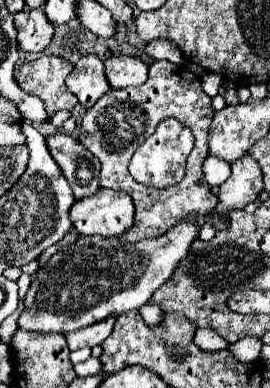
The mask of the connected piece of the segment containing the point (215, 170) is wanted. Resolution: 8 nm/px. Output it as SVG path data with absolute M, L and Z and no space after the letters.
M207 156L203 162L203 174L209 186L219 186L231 176L231 164L217 156Z

